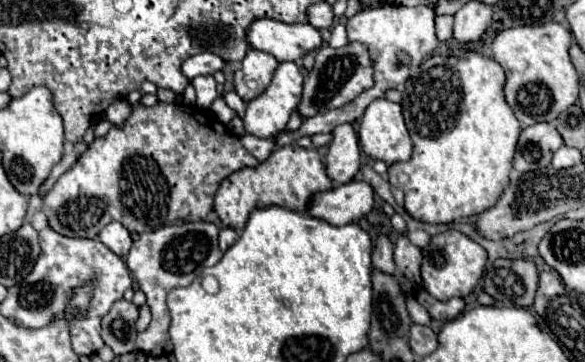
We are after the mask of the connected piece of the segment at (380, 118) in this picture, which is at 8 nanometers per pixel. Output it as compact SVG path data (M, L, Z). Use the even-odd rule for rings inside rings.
M376 99L364 111L358 139L366 155L388 165L408 161L412 153L412 141L402 119L402 109L398 103L386 99Z

